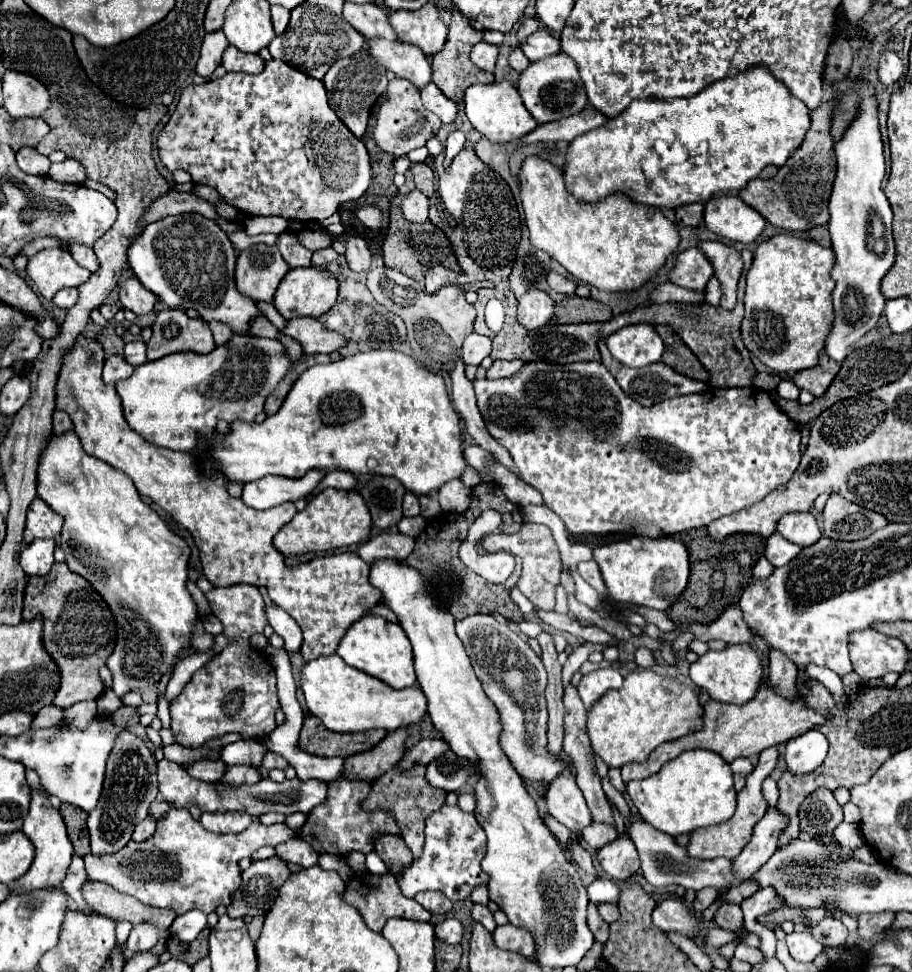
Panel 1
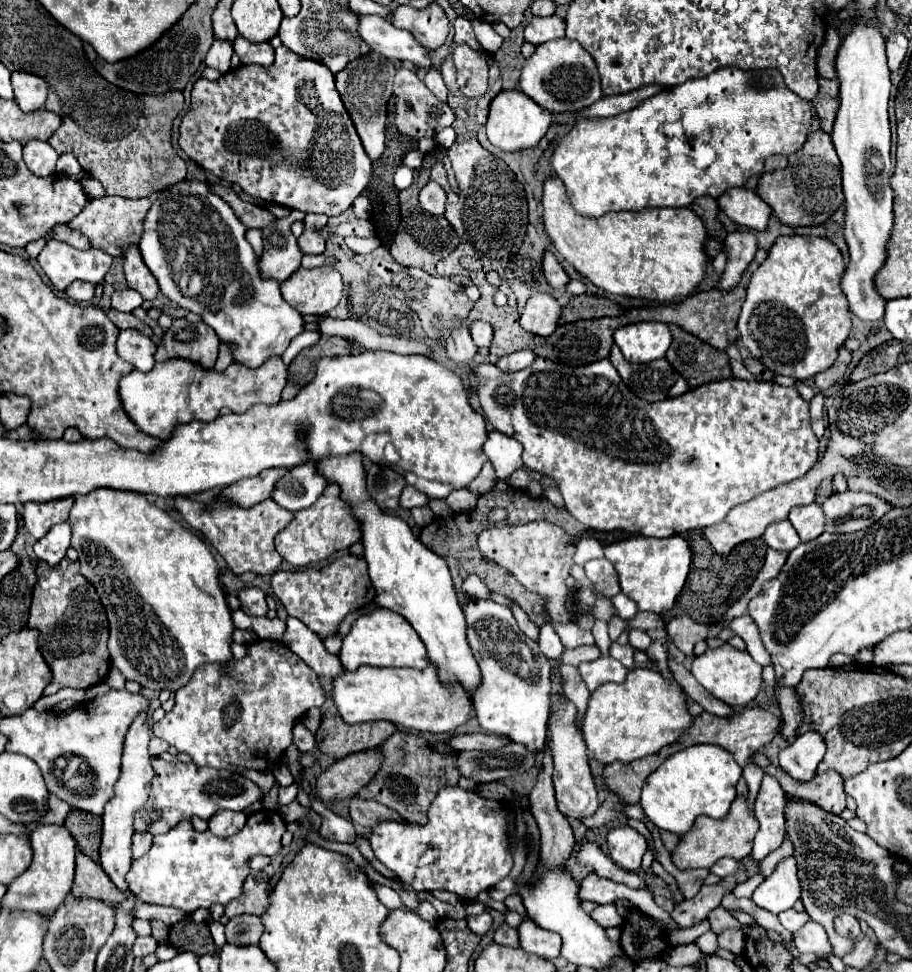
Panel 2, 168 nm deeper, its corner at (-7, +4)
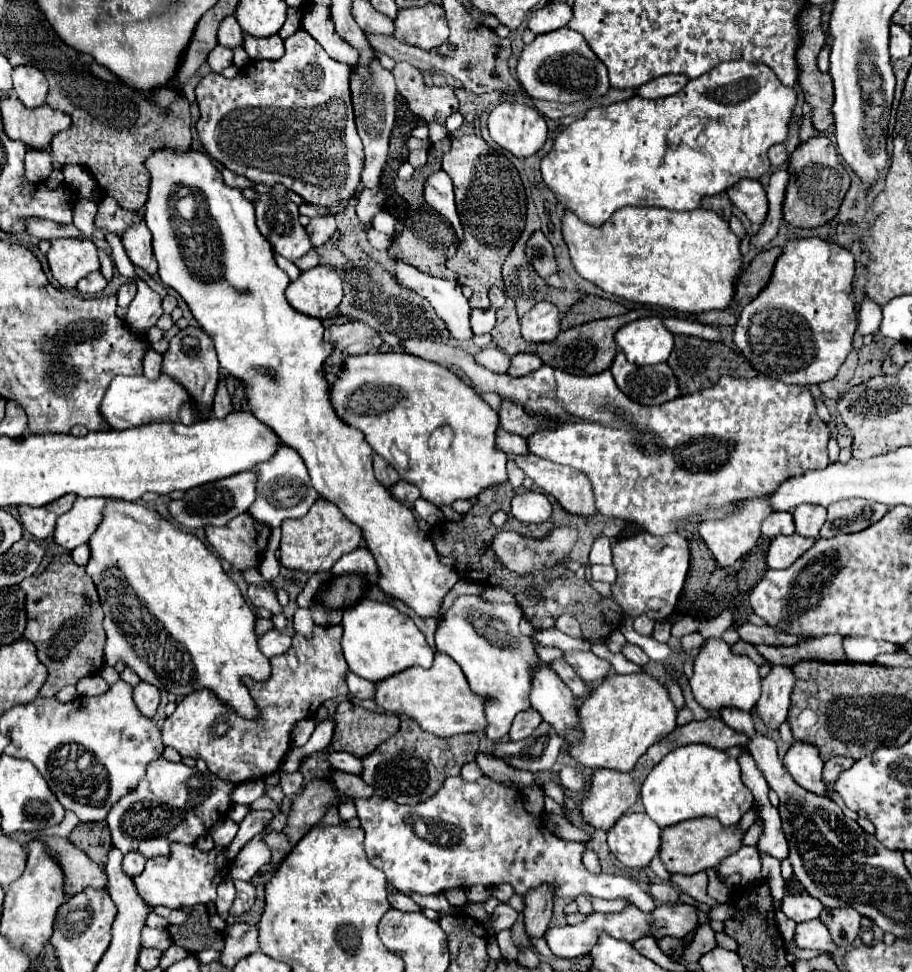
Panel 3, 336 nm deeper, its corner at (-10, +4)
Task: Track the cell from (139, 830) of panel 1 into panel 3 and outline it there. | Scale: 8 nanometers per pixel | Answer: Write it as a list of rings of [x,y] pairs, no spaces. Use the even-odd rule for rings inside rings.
[[[126,854],[126,856],[124,856],[124,862],[122,862],[122,870],[124,870],[130,878],[134,878],[134,876],[142,874],[144,864],[146,864],[146,858],[142,858],[142,854]]]

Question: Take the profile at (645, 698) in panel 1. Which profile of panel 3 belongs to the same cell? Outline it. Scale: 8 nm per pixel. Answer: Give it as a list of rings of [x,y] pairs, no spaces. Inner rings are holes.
[[[608,674],[578,708],[582,740],[570,746],[570,756],[588,768],[630,772],[638,758],[676,728],[676,708],[668,690],[650,674]]]

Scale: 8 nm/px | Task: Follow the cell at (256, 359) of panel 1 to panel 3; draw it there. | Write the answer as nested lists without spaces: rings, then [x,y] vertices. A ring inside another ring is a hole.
[[[162,374],[158,380],[148,380],[146,376],[116,376],[102,398],[100,414],[108,422],[108,426],[116,430],[144,426],[150,422],[192,424],[198,420],[194,418],[194,410],[190,410],[186,390],[182,390],[182,386],[178,386],[176,382],[170,382],[166,374]]]

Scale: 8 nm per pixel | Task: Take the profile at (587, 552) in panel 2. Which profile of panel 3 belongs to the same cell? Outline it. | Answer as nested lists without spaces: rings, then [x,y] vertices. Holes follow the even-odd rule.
[[[598,538],[592,544],[590,564],[612,564],[612,552],[610,552],[610,540],[608,538]]]

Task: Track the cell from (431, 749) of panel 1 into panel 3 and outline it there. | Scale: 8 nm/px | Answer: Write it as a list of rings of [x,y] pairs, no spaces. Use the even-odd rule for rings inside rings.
[[[528,708],[528,710],[520,712],[520,714],[516,716],[514,724],[512,724],[510,738],[512,738],[512,740],[522,740],[522,738],[526,738],[532,730],[538,728],[540,722],[542,722],[542,716],[540,716],[536,710]]]

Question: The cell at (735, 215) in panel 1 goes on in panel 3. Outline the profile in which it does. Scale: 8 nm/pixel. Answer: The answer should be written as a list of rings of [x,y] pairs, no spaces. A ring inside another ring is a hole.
[[[742,180],[728,190],[734,206],[738,206],[754,224],[762,224],[768,212],[766,190],[758,180]]]

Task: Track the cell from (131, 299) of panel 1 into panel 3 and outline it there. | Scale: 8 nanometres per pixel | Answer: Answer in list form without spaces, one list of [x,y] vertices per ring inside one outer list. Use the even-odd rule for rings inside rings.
[[[144,220],[132,224],[120,236],[120,240],[122,240],[132,264],[144,268],[148,274],[156,274],[156,262],[154,262],[154,254],[152,254],[152,234]]]

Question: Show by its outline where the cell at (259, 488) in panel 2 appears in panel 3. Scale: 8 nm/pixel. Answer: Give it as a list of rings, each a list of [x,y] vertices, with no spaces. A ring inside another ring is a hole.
[[[244,470],[230,478],[222,478],[218,482],[210,482],[206,486],[190,488],[184,492],[184,498],[170,500],[168,512],[176,522],[180,522],[182,526],[186,526],[190,530],[204,528],[204,526],[224,526],[238,514],[246,512],[248,506],[254,502],[254,496],[256,496],[254,482],[256,482],[256,474],[252,470]]]

